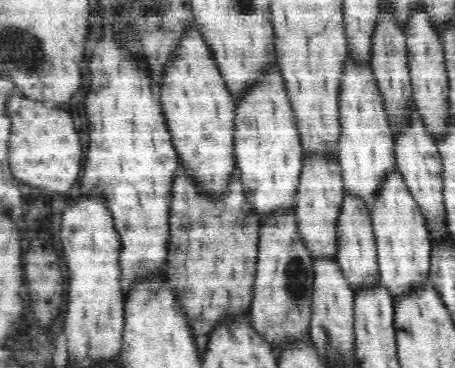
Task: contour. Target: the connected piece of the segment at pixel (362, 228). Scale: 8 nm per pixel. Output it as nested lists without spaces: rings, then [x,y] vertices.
[[[345,193],[342,208],[337,218],[338,253],[335,260],[343,271],[343,277],[355,295],[380,284],[381,275],[377,262],[377,243],[367,206],[355,200],[350,193]]]

